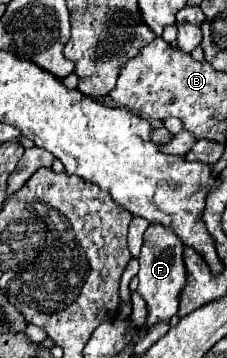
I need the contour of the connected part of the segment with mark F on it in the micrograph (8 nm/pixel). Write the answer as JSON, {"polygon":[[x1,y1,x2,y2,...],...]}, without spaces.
{"polygon":[[150,223,150,227,144,231,144,245,140,253,140,287,138,293,144,297,148,303,148,321,144,327,138,329,138,339,144,337,146,327,150,323,158,321,170,321,170,317,178,311,178,301,180,301,180,289,184,287,184,261,182,261,182,251,184,243,180,237,166,225,160,223]]}

